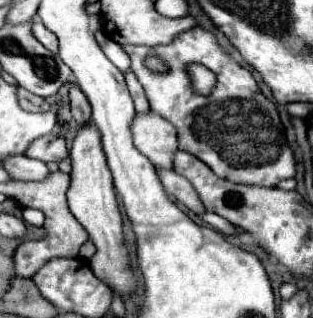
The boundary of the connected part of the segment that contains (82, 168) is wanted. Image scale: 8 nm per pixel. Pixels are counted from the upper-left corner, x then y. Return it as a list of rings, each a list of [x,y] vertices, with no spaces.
[[[93,124],[79,128],[73,148],[69,152],[69,158],[71,158],[71,174],[69,174],[71,186],[67,190],[67,204],[73,216],[83,224],[93,244],[97,246],[97,252],[89,260],[89,266],[95,272],[95,276],[103,278],[107,286],[111,286],[119,294],[127,294],[135,288],[135,276],[129,268],[127,248],[123,244],[123,232],[121,232],[123,220],[121,220],[121,212],[117,206],[111,172],[107,168],[105,154],[101,148],[101,134]]]

